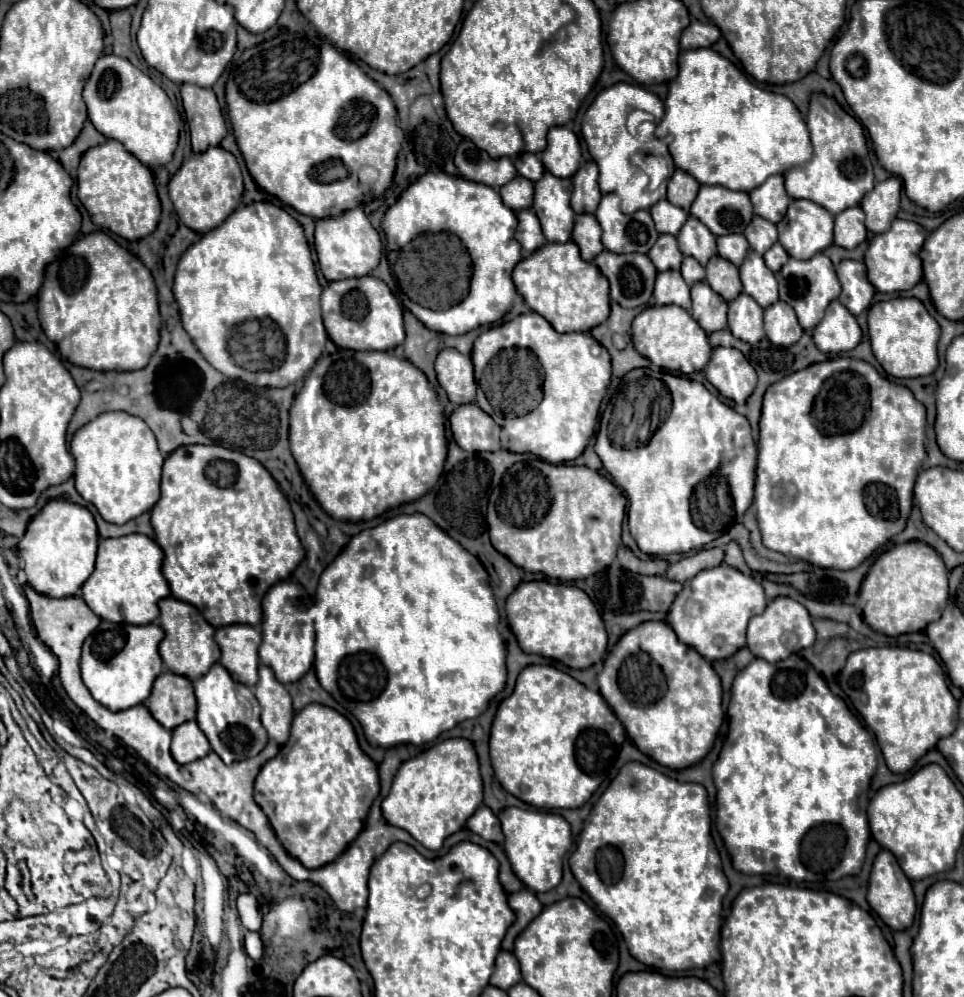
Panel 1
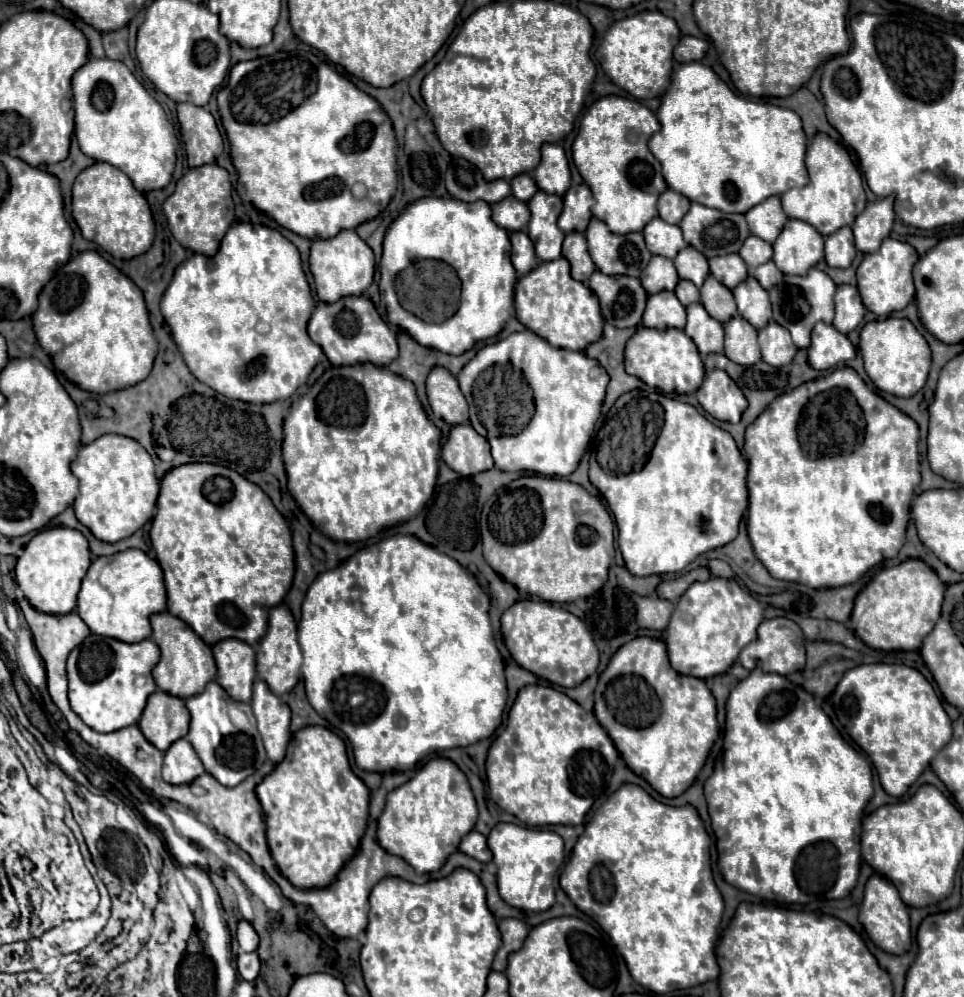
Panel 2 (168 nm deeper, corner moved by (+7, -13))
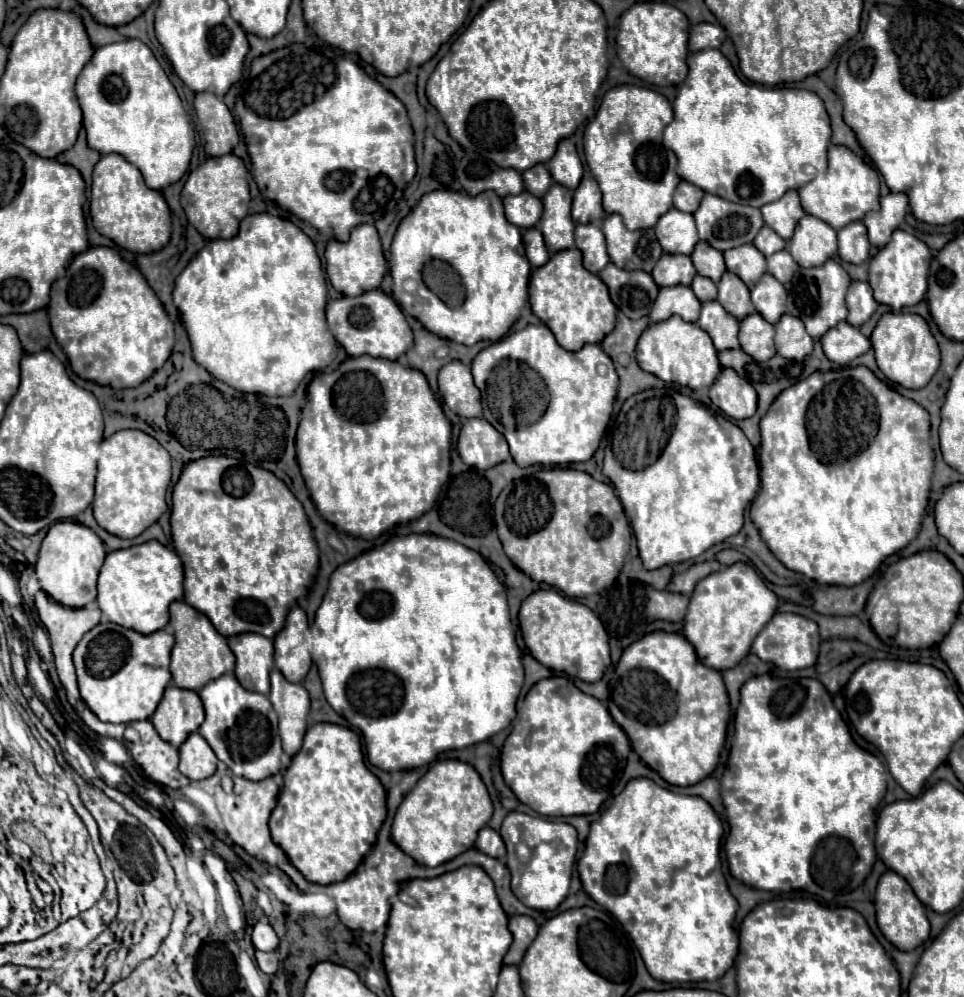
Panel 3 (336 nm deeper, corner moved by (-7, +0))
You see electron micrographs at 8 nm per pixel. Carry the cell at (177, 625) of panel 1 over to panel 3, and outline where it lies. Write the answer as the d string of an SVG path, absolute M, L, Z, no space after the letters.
M184 600L170 604L170 630L176 638L176 644L172 648L172 662L170 662L170 672L176 686L200 692L210 680L220 678L222 674L234 670L234 654L228 648L226 638L216 632L212 622L208 622L208 616L200 614Z

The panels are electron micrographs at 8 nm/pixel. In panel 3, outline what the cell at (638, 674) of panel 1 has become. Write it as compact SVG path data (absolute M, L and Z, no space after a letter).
M652 632L630 644L614 670L612 684L614 686L610 686L608 710L614 722L628 734L630 744L642 758L642 762L656 770L668 784L676 786L698 784L714 772L720 760L720 750L724 746L730 720L728 694L722 682L722 674L704 666L696 658L696 650L692 650L692 644L684 636Z

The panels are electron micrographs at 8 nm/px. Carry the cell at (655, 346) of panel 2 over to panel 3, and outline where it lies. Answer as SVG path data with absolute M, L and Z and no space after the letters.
M676 316L658 324L650 324L642 332L636 346L636 360L644 372L654 374L664 382L672 382L692 390L708 388L722 370L712 338L708 338L708 334L700 330L698 324L684 322L682 318L676 318Z

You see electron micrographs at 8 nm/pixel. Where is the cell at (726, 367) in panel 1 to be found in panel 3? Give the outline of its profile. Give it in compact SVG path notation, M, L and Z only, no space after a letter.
M724 368L710 386L710 400L732 420L752 418L756 414L756 390L730 368Z

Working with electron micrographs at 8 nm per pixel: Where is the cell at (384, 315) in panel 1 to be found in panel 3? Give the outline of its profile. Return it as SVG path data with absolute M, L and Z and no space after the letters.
M370 290L356 298L344 296L338 300L330 300L326 306L326 318L334 338L344 346L350 356L368 354L374 358L398 360L414 344L412 328L408 326L402 310L382 290Z

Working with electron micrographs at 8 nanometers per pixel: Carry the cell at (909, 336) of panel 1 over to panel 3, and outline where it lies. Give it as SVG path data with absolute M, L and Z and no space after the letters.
M886 312L878 320L878 324L870 336L870 342L874 348L878 368L884 372L884 376L890 382L900 384L904 388L916 388L916 390L924 388L940 366L938 344L934 340L934 336L930 334L930 328L924 322L924 318L918 314Z

